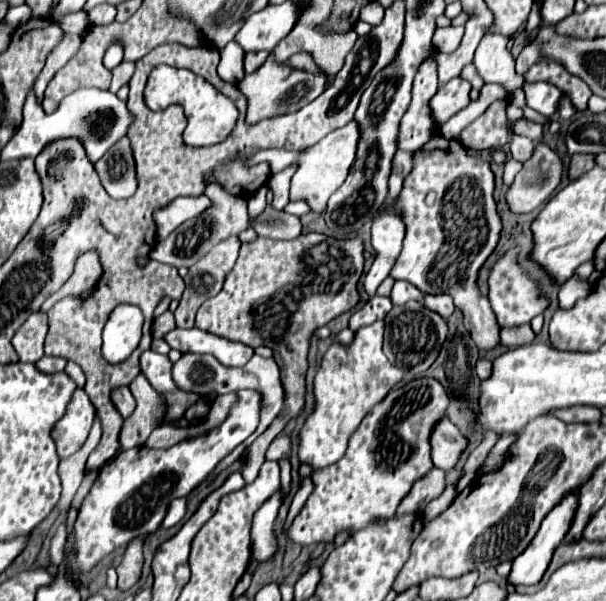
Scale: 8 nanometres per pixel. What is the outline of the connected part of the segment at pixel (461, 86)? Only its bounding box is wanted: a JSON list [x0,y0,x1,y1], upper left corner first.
[431,78,471,126]

